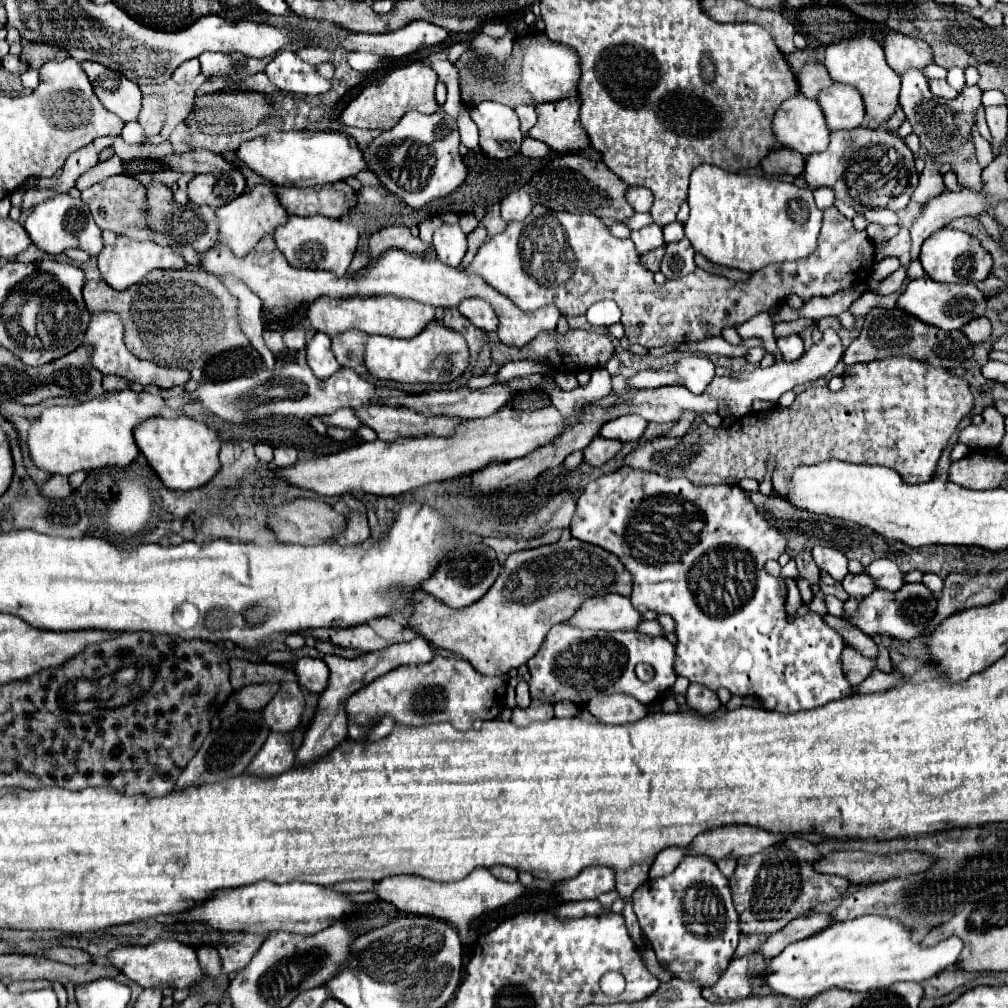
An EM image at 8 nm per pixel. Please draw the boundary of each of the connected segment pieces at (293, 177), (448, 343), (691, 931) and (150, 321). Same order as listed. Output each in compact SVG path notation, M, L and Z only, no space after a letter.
M270 131L266 135L258 135L250 141L240 143L236 151L238 159L248 165L256 175L264 177L272 185L292 185L292 187L314 187L324 183L344 181L346 177L354 177L364 167L364 157L356 141L340 131Z
M430 323L412 339L368 335L364 343L364 365L376 379L400 383L450 383L458 379L468 365L468 345L460 333L446 329L442 323Z
M686 855L674 873L640 885L634 891L632 901L638 923L656 951L658 961L666 963L668 971L680 979L696 979L702 987L712 987L712 983L716 983L716 979L726 971L742 935L740 917L732 903L728 879L720 873L718 865L706 855Z
M202 269L152 271L130 289L116 291L106 281L86 281L84 301L88 311L116 311L124 321L126 347L140 359L164 367L204 367L208 357L234 347L250 345L240 329L238 299L222 281Z

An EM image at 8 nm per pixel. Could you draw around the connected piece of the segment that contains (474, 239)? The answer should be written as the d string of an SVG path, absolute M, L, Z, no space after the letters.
M478 225L478 227L468 235L468 253L466 253L466 259L462 261L460 267L466 267L466 265L472 261L472 257L476 255L478 247L486 241L486 237L488 237L488 233L486 233L486 229L484 229L482 225Z

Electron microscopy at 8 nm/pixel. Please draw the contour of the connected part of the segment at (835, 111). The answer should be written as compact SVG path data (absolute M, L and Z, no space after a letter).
M832 83L830 87L822 89L818 103L826 115L830 131L856 129L862 125L866 115L862 95L844 83Z

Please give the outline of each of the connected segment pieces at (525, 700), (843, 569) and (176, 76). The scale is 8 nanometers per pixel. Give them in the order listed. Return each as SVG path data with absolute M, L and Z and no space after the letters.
M526 681L518 683L518 687L516 687L516 701L518 701L518 707L522 707L522 709L526 709L530 705L532 697L528 693L528 683Z
M816 545L816 547L812 549L812 557L814 557L816 565L818 565L822 571L830 573L836 581L842 581L842 579L846 577L846 573L848 573L848 559L846 559L840 551L836 551L836 549L832 549L832 547Z
M192 59L192 61L184 61L184 63L172 73L172 79L174 79L176 83L190 83L190 81L194 81L198 75L200 75L200 63L198 63L198 59Z

